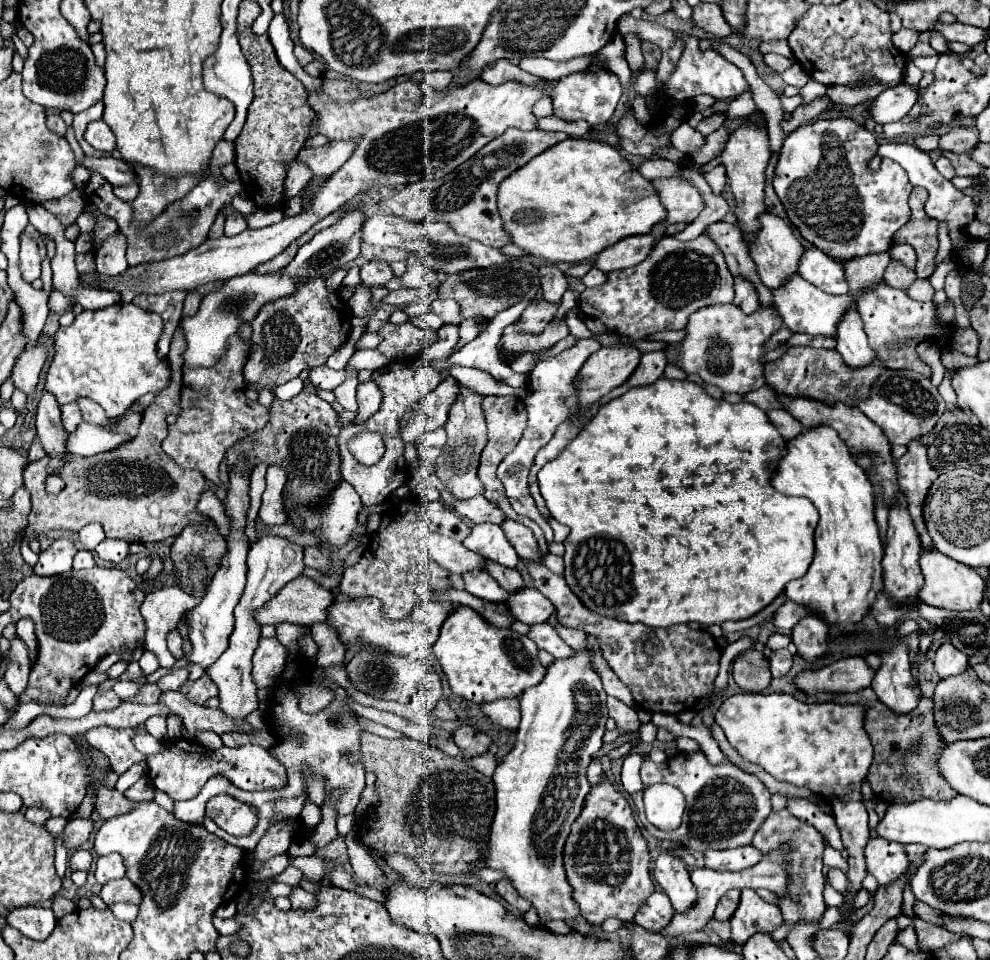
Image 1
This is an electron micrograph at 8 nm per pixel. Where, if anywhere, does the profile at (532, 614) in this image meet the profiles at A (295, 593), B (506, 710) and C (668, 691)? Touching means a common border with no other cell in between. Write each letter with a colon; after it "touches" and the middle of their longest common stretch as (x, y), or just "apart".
A: apart
B: apart
C: touches (547, 598)

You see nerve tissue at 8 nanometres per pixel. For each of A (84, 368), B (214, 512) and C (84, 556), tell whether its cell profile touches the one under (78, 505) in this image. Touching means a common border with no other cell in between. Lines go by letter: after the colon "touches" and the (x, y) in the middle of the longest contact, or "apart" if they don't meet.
A: touches (170, 376)
B: touches (202, 513)
C: apart

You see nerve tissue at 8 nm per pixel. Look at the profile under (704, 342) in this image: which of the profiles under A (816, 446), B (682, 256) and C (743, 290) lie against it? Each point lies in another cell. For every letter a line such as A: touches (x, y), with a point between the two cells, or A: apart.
A: apart
B: touches (705, 307)
C: touches (743, 311)

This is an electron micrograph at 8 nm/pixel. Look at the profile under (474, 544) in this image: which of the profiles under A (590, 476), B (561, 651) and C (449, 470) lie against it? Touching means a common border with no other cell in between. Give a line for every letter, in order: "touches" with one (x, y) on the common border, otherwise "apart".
A: apart
B: apart
C: apart

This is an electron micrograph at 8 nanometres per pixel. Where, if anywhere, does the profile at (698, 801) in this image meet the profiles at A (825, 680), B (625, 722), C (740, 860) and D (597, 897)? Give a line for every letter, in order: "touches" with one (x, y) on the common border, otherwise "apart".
A: apart
B: apart
C: touches (727, 849)
D: touches (636, 816)

